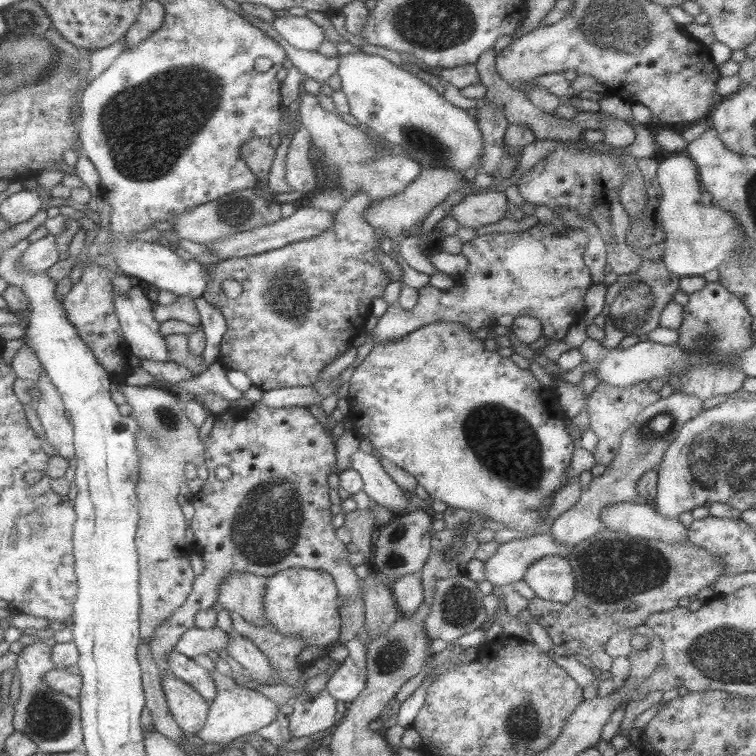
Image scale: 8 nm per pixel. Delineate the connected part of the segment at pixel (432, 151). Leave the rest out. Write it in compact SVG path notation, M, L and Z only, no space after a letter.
M363 51L350 53L347 55L341 55L341 67L339 70L339 75L343 78L343 89L344 92L348 93L350 102L351 102L351 114L359 121L359 124L364 127L371 128L372 131L378 133L383 139L386 139L389 143L401 146L405 151L405 155L419 161L423 167L427 166L441 166L453 168L454 170L460 171L463 176L464 173L472 167L474 164L479 165L479 158L482 154L482 133L480 132L478 121L474 120L466 110L452 105L450 101L445 99L442 94L438 93L435 89L430 87L427 83L422 81L422 79L416 77L414 73L402 69L402 66L392 63L386 58L376 55L376 54L367 54Z

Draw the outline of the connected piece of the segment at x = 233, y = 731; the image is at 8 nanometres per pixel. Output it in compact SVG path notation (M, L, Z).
M216 669L214 676L219 686L219 693L217 699L212 702L208 726L197 734L206 745L222 745L228 748L235 740L243 740L246 736L258 733L262 728L276 722L276 717L280 716L280 706L276 702L256 689L238 685L235 678L225 676Z

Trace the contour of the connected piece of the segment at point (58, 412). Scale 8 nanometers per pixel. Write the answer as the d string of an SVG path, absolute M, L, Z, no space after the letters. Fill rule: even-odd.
M46 371L38 386L41 397L36 408L46 428L47 438L58 454L72 460L72 456L77 457L76 431L75 424L70 422L71 415L63 393Z

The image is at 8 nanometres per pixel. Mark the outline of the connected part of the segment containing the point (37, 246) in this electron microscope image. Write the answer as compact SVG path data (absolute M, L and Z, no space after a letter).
M48 234L30 245L28 252L22 256L22 267L32 273L46 273L54 264L60 262L60 250L56 239L60 236Z

